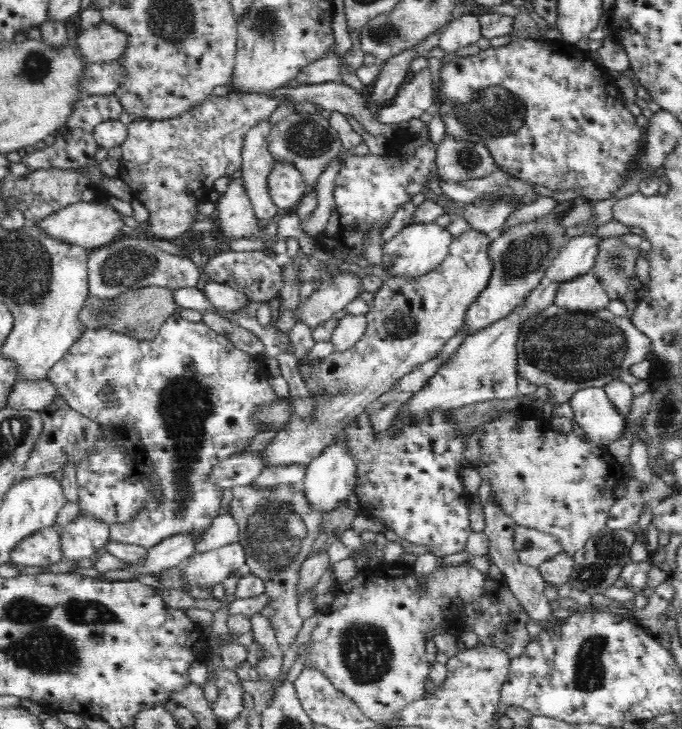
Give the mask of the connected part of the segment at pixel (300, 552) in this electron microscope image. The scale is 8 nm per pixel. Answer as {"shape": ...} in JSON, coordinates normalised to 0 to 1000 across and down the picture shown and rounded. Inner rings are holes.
{"shape":[[[409,664],[408,667],[403,667],[402,669],[381,669],[381,668],[370,668],[370,665],[364,667],[345,667],[342,669],[342,684],[339,690],[334,693],[334,701],[337,706],[340,706],[340,711],[343,711],[343,715],[349,717],[350,722],[350,745],[353,749],[356,749],[358,759],[362,765],[361,774],[367,779],[367,785],[378,793],[383,793],[387,797],[389,801],[389,815],[396,819],[396,829],[394,833],[403,837],[403,842],[396,846],[396,855],[399,855],[399,860],[402,860],[402,866],[405,866],[405,877],[406,883],[409,886],[428,886],[431,881],[434,881],[434,875],[440,867],[443,867],[443,859],[444,859],[444,848],[438,845],[437,841],[437,829],[438,822],[434,812],[434,798],[437,798],[437,787],[440,785],[440,779],[443,776],[443,772],[453,764],[453,761],[459,757],[459,746],[462,739],[466,737],[466,724],[469,724],[469,719],[472,719],[472,704],[462,701],[455,695],[455,690],[452,690],[452,684],[446,682],[446,674],[437,674],[434,668],[430,668],[430,665],[421,665],[421,664]]]}

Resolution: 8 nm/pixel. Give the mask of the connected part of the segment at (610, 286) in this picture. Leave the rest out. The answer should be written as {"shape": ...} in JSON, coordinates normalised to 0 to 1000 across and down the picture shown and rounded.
{"shape":[[[915,324],[880,325],[878,348],[865,370],[886,392],[896,412],[911,410],[933,381],[933,357],[944,353],[934,337],[921,337]]]}

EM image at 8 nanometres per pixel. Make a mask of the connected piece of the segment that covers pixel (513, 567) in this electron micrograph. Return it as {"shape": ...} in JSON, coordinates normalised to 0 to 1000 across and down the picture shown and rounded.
{"shape":[[[723,674],[717,678],[716,690],[708,701],[711,705],[711,726],[708,728],[717,738],[716,760],[720,768],[735,782],[748,809],[754,813],[757,822],[768,830],[768,835],[777,842],[777,846],[786,850],[798,868],[812,870],[812,861],[821,861],[824,849],[812,848],[812,837],[806,831],[808,823],[799,818],[802,798],[798,796],[792,781],[765,771],[754,752],[754,731],[760,722],[758,716],[738,700]]]}

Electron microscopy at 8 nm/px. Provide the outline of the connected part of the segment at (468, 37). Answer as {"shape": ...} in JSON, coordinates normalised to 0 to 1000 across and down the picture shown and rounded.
{"shape":[[[685,19],[664,27],[647,41],[642,62],[652,74],[660,74],[669,66],[680,66],[701,58],[705,49],[702,22]]]}

